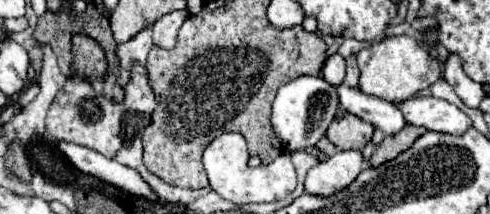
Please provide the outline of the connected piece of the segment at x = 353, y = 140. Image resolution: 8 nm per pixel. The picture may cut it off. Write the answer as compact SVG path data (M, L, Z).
M352 113L338 115L328 127L328 139L338 149L362 149L372 139L374 127Z

